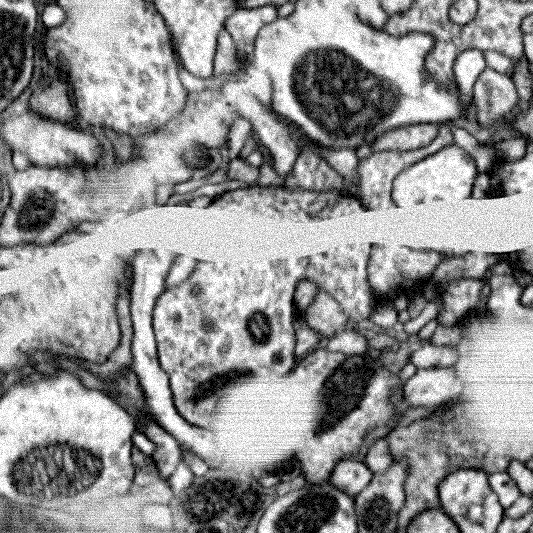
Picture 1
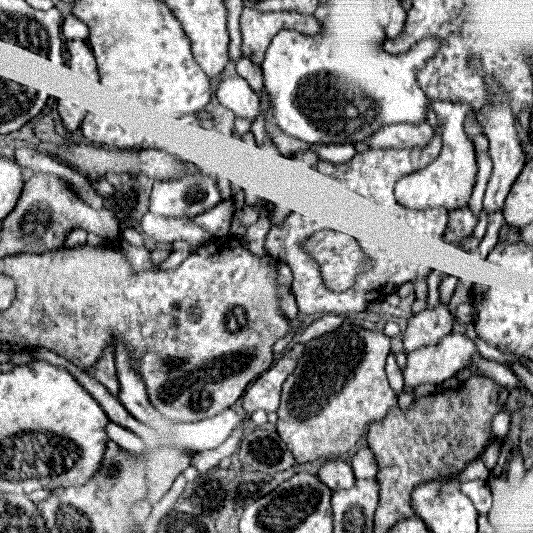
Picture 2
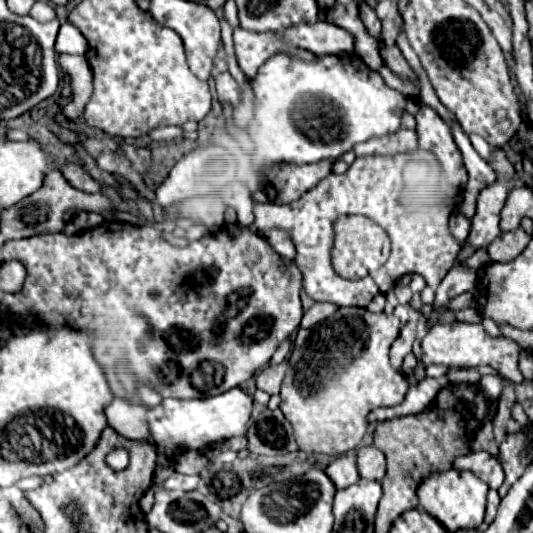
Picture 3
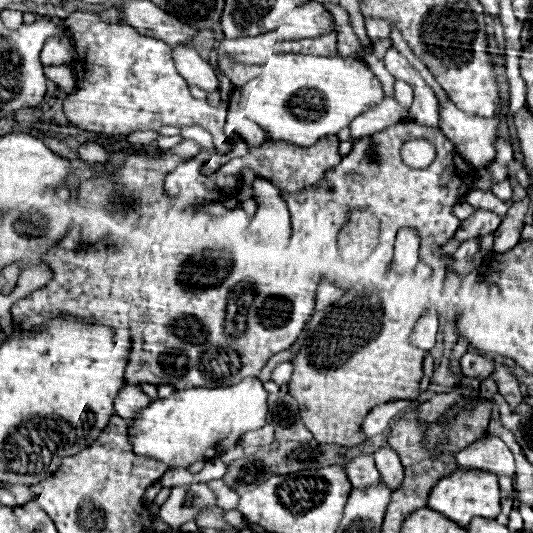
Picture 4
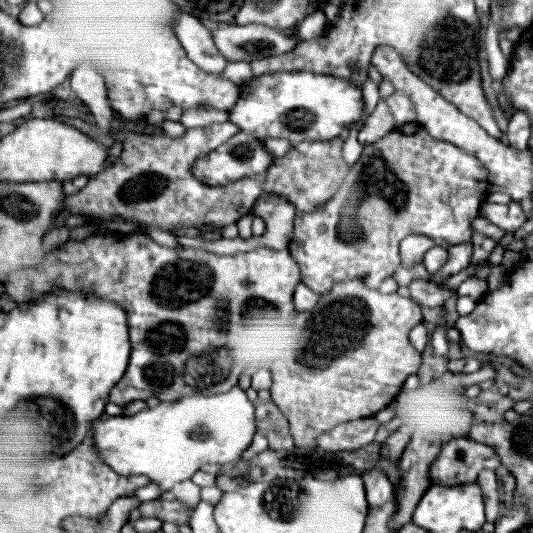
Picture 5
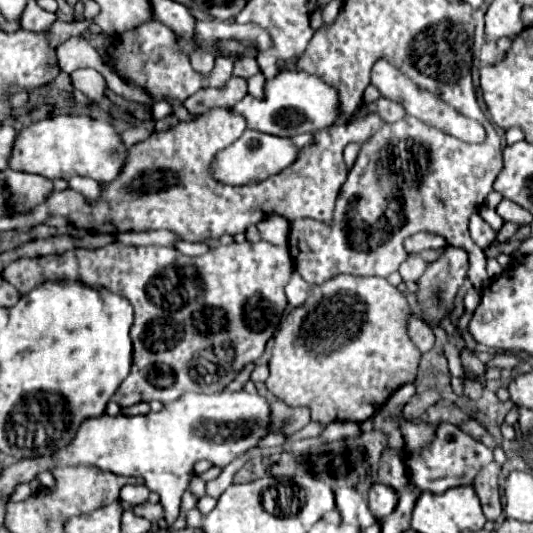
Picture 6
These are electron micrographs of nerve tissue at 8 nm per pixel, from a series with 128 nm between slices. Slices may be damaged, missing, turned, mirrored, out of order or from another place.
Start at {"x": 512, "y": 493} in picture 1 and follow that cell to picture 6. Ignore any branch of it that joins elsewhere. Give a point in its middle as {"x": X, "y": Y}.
{"x": 454, "y": 458}

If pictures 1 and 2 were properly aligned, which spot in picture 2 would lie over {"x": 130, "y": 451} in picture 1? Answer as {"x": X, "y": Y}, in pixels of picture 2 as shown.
{"x": 111, "y": 444}

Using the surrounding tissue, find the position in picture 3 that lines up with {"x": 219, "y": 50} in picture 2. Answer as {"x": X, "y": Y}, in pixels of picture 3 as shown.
{"x": 214, "y": 62}

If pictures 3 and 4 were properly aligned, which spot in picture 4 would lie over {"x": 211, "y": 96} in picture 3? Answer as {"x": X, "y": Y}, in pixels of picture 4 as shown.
{"x": 196, "y": 105}

